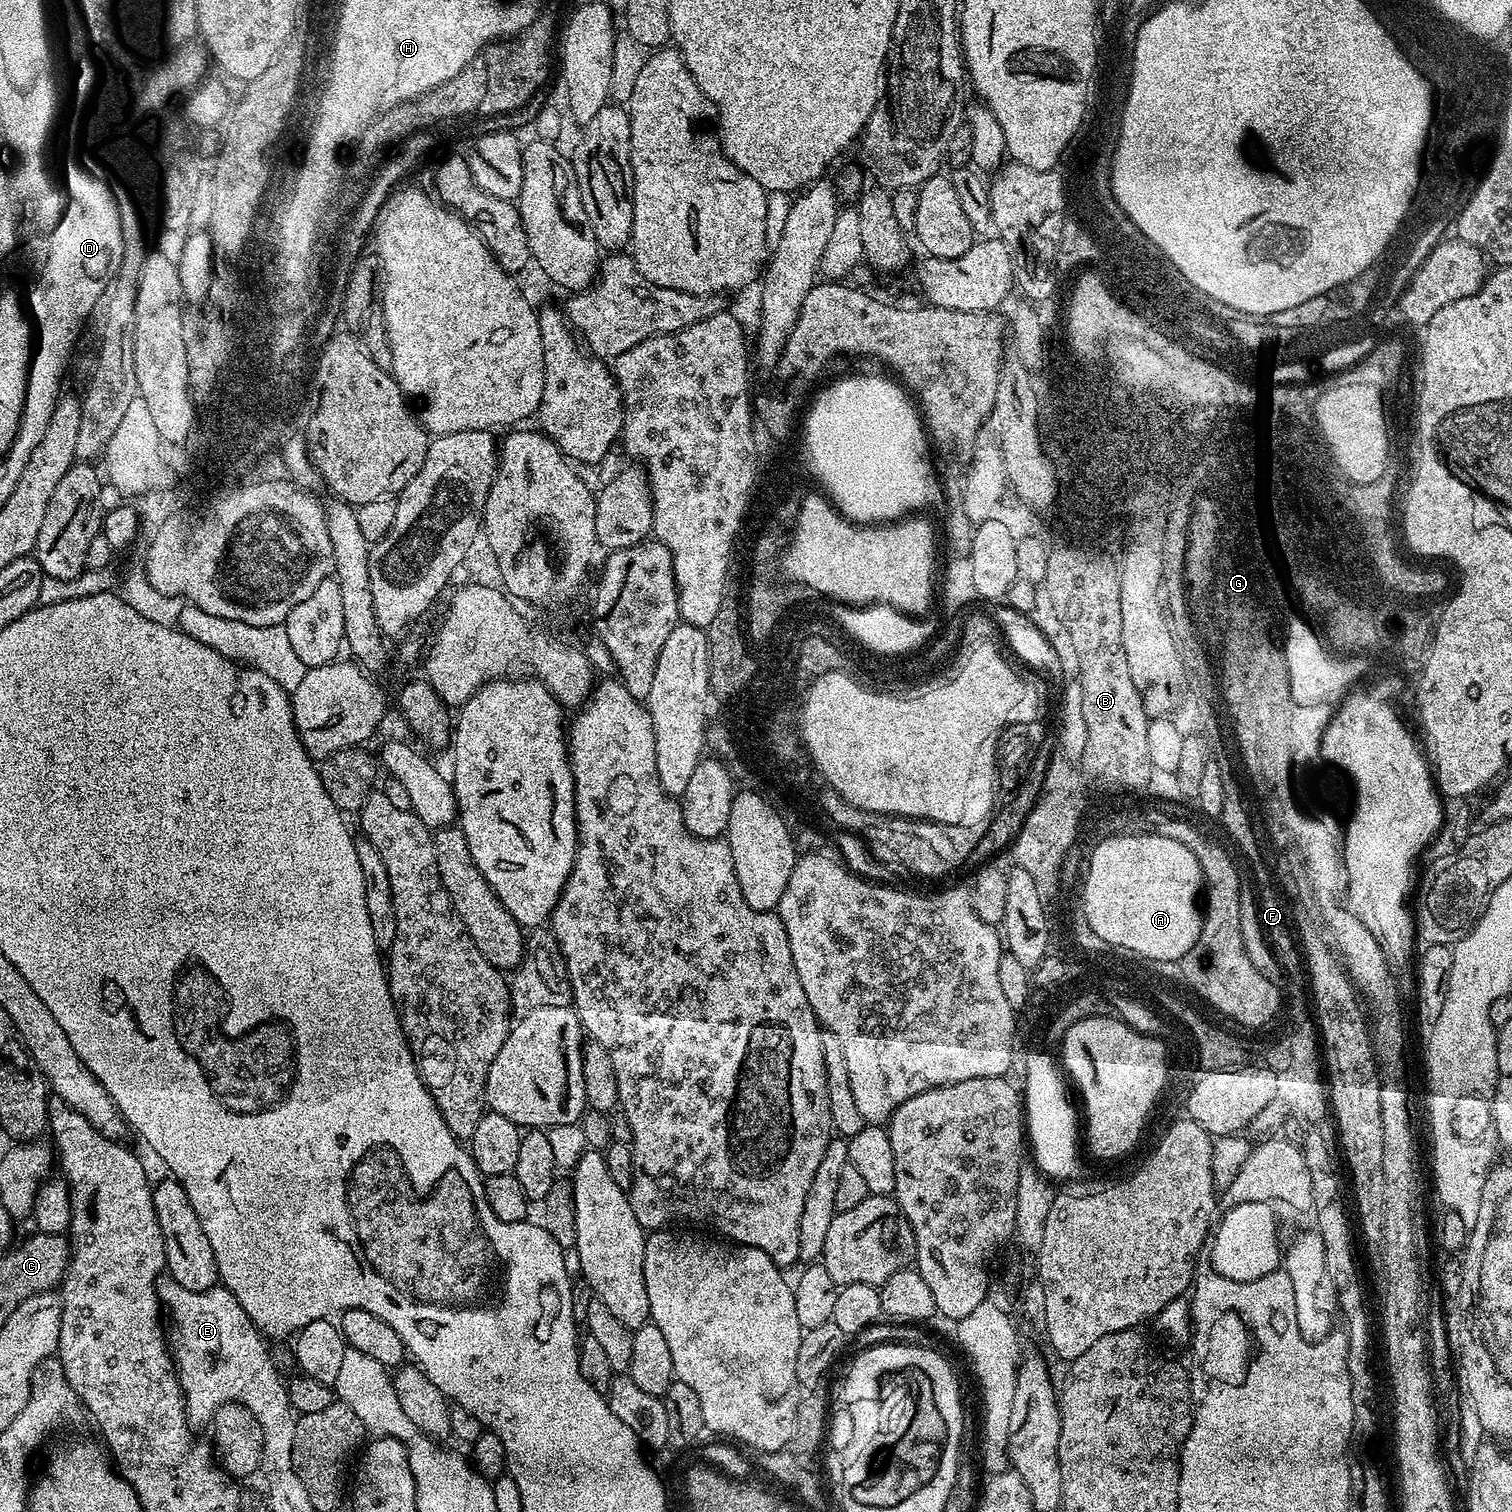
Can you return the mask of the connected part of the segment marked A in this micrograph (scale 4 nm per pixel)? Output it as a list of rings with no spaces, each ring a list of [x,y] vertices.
[[[1108,834],[1105,840],[1097,846],[1086,860],[1084,880],[1084,909],[1082,915],[1088,920],[1090,930],[1109,945],[1125,947],[1135,952],[1148,952],[1149,958],[1176,959],[1178,953],[1185,952],[1190,938],[1199,938],[1202,923],[1202,889],[1205,887],[1203,868],[1195,854],[1182,842],[1174,842],[1174,838],[1139,834]]]

